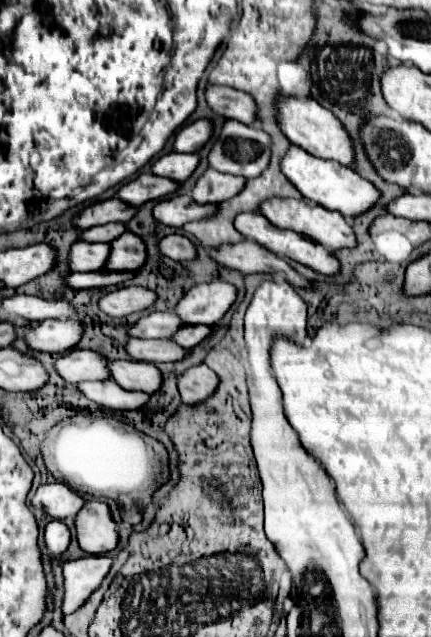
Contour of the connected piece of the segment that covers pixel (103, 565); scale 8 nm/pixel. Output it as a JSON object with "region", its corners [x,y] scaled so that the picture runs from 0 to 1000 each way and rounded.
{"region":[[[202,873],[188,879],[155,882],[146,889],[151,901],[151,936],[146,936],[146,964],[165,964],[188,954],[202,939],[234,920],[244,904],[262,889],[258,873]]]}

